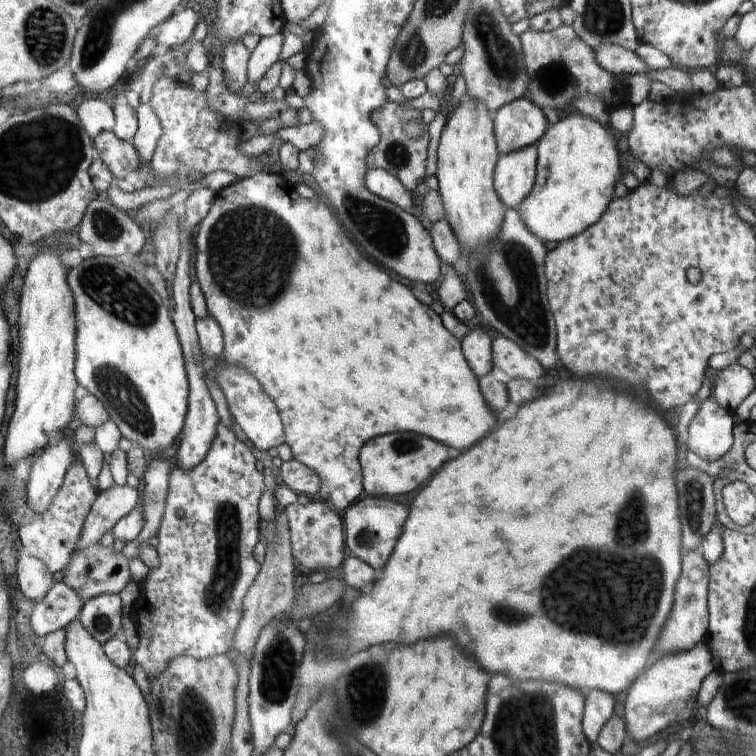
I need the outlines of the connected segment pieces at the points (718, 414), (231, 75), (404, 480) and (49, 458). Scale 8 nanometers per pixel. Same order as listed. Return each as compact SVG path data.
M712 395L708 396L688 426L686 449L706 462L724 458L733 447L735 423L733 414L722 408Z
M228 40L223 46L222 72L229 92L240 93L247 80L247 62L251 53L242 40Z
M396 432L368 440L359 452L364 493L370 497L410 494L412 490L424 484L432 476L432 472L436 472L436 468L440 468L446 460L448 460L448 450L444 444L438 444L418 434Z
M63 436L58 444L46 446L42 454L32 460L26 492L31 512L42 514L50 508L77 451L77 447L70 444L70 438Z

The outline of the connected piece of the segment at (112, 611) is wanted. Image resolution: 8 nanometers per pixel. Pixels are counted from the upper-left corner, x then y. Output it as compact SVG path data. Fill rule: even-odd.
M100 594L90 598L82 605L78 620L96 642L106 644L108 640L120 634L122 622L120 595Z

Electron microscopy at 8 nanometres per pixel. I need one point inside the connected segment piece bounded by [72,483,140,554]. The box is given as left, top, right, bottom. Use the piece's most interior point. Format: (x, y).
(112, 504)

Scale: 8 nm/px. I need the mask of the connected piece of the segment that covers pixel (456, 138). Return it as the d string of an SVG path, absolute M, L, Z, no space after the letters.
M465 96L446 117L437 149L436 170L446 219L465 253L486 246L502 228L506 207L493 185L499 155L492 114L478 100Z

